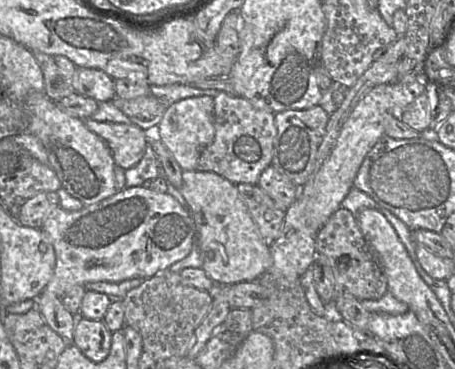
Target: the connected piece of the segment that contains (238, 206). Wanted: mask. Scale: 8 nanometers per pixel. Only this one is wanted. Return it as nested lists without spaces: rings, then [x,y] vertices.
[[[183,171],[180,192],[192,210],[199,229],[202,269],[220,285],[257,281],[273,265],[270,246],[261,239],[237,186],[214,172]]]

